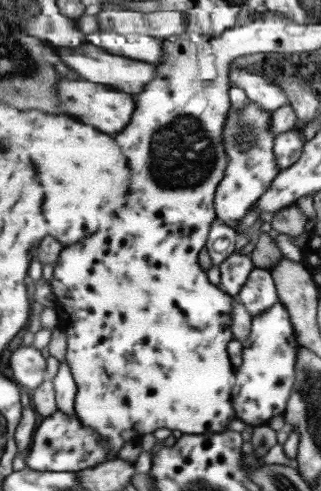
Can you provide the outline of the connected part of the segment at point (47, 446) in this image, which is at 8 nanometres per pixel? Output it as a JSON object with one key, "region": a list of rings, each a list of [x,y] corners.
{"region":[[[58,409],[53,416],[40,419],[33,445],[24,456],[26,466],[33,470],[64,473],[80,472],[109,462],[114,459],[109,451],[109,442],[95,429],[85,427],[76,414],[69,415]]]}

